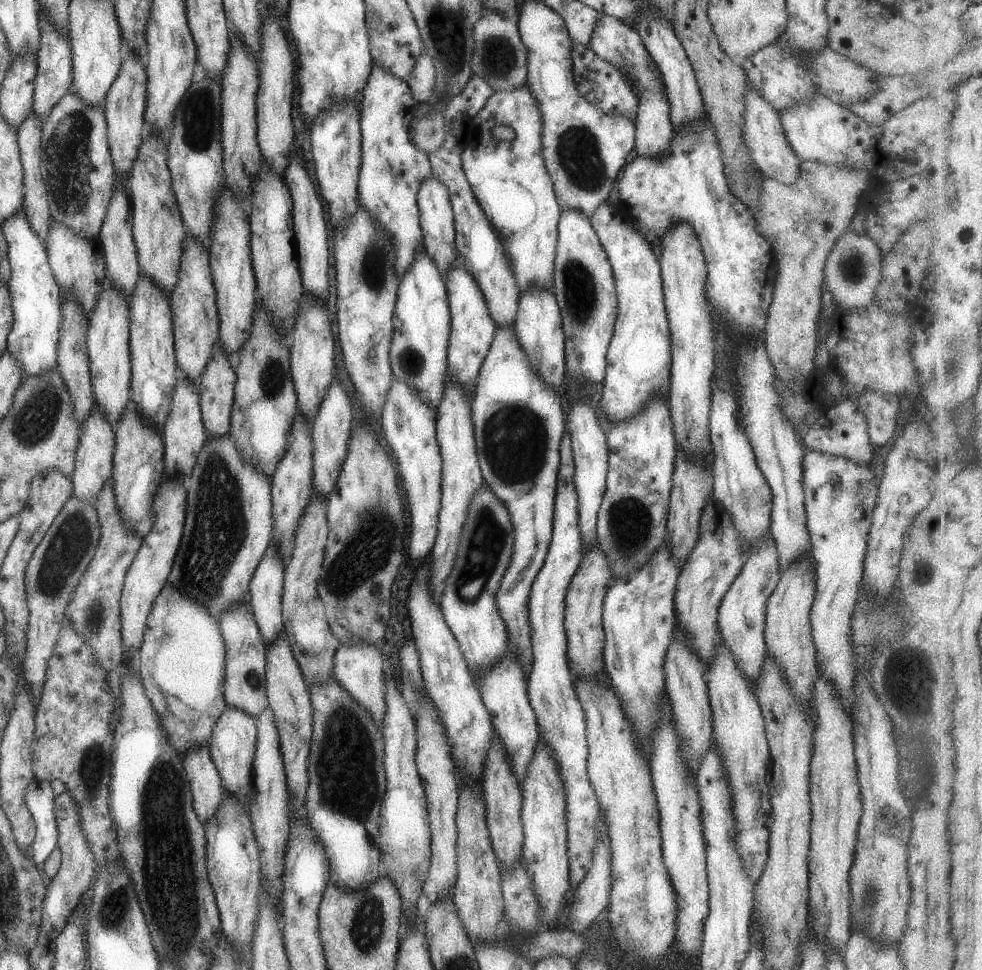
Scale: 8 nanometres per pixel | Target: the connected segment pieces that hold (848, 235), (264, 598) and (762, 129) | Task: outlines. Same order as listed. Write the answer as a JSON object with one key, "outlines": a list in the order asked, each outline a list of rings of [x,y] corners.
{"outlines":[[[[849,231],[841,234],[823,262],[822,282],[827,292],[831,294],[832,304],[843,312],[863,310],[872,304],[873,290],[881,282],[881,264],[882,256],[879,248],[867,234],[853,234]]],[[[269,543],[249,580],[248,603],[265,643],[283,631],[280,606],[284,566],[277,547]]],[[[745,83],[743,90],[743,124],[741,124],[741,140],[743,146],[747,148],[747,154],[753,164],[761,170],[761,173],[767,179],[773,179],[779,184],[791,186],[799,178],[799,164],[801,160],[791,152],[791,146],[787,144],[783,134],[783,128],[779,124],[779,116],[775,108],[759,96],[759,92],[749,83]]]]}

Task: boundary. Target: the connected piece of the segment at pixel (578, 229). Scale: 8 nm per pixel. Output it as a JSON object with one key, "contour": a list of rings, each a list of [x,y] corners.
{"contour":[[[561,210],[557,223],[557,244],[553,256],[553,296],[561,317],[565,336],[565,366],[573,380],[589,380],[602,384],[606,352],[617,318],[617,301],[611,265],[603,250],[590,219],[577,210]]]}

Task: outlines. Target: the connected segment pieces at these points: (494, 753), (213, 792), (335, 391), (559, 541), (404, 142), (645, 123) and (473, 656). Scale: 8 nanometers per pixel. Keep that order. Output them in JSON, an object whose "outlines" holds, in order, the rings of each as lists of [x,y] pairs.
{"outlines":[[[[493,731],[491,746],[487,746],[487,758],[483,760],[483,800],[485,807],[485,820],[489,833],[491,848],[495,860],[500,868],[513,868],[521,855],[523,832],[521,824],[521,796],[520,786],[511,774],[511,766],[507,762],[507,754],[503,752],[503,746]]],[[[208,746],[190,748],[180,756],[185,776],[192,794],[192,807],[197,818],[205,824],[213,818],[223,800],[220,776],[211,762]]],[[[332,380],[327,386],[327,392],[319,404],[319,410],[310,426],[311,456],[312,456],[312,498],[325,498],[331,494],[339,478],[341,464],[347,454],[347,442],[350,437],[351,410],[349,398],[339,380]]],[[[568,432],[563,433],[558,452],[559,468],[557,469],[557,482],[555,482],[555,494],[553,496],[551,538],[543,566],[533,578],[529,594],[527,594],[527,626],[529,628],[529,642],[531,642],[531,670],[526,676],[526,692],[529,706],[531,706],[535,715],[538,735],[541,736],[547,750],[551,750],[551,758],[555,760],[555,766],[559,768],[559,778],[563,780],[568,883],[571,888],[575,888],[583,880],[583,876],[587,874],[587,868],[591,866],[591,850],[597,844],[595,842],[597,840],[595,822],[599,822],[599,808],[598,800],[588,780],[586,770],[588,750],[585,738],[585,718],[573,690],[573,680],[566,655],[567,645],[563,624],[565,590],[567,590],[567,585],[571,582],[571,577],[579,568],[581,558],[581,533],[579,532],[579,526],[577,526],[577,497],[575,485],[573,484],[573,470],[575,470],[575,467]]],[[[371,63],[371,72],[363,88],[359,108],[360,166],[357,179],[358,205],[391,236],[395,248],[393,268],[397,280],[405,274],[415,258],[415,250],[422,248],[420,238],[417,190],[423,178],[432,175],[428,157],[415,148],[409,134],[412,106],[415,104],[406,80],[387,74],[381,66]]],[[[599,13],[586,46],[595,56],[599,56],[614,66],[635,93],[637,108],[635,109],[635,122],[632,123],[636,154],[643,156],[643,158],[659,158],[659,154],[667,154],[667,150],[671,146],[671,134],[673,134],[669,116],[669,102],[665,98],[661,73],[649,58],[647,50],[643,48],[638,32],[628,27],[624,20]]],[[[482,486],[471,496],[471,502],[467,506],[467,520],[463,522],[463,532],[459,534],[455,562],[443,582],[445,588],[441,592],[441,602],[439,602],[445,626],[459,644],[459,650],[463,654],[472,678],[477,678],[475,674],[479,674],[479,670],[487,670],[487,666],[491,666],[505,650],[507,635],[504,622],[497,610],[495,594],[504,570],[507,568],[509,556],[511,556],[513,539],[511,522],[507,518],[505,506],[499,502],[499,498],[495,498],[495,494],[491,494],[491,490],[487,486]]]]}

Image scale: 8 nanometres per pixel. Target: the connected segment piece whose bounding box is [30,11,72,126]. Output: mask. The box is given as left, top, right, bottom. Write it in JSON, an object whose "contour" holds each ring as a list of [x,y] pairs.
{"contour":[[[39,11],[38,22],[41,30],[41,40],[36,54],[37,76],[34,78],[33,104],[30,112],[33,112],[41,120],[41,126],[43,126],[47,116],[51,114],[51,108],[59,102],[59,98],[63,98],[63,95],[67,94],[70,88],[72,66],[68,38],[61,34],[61,30],[55,30],[55,26],[51,26],[51,20],[47,18],[45,12]]]}

